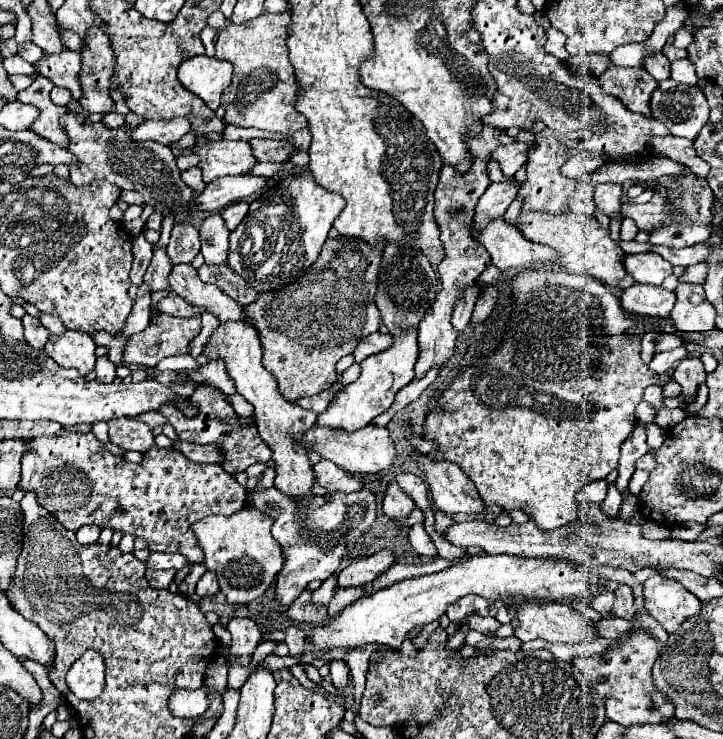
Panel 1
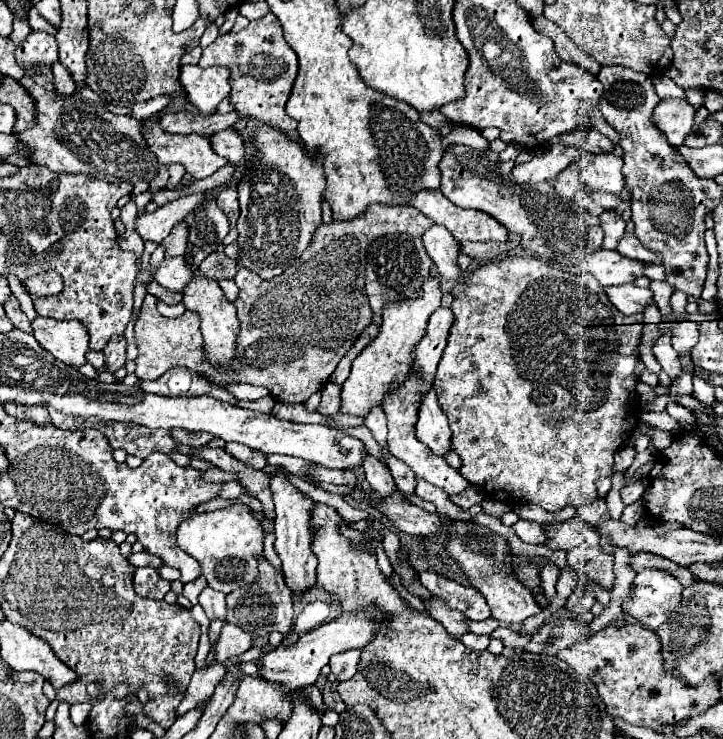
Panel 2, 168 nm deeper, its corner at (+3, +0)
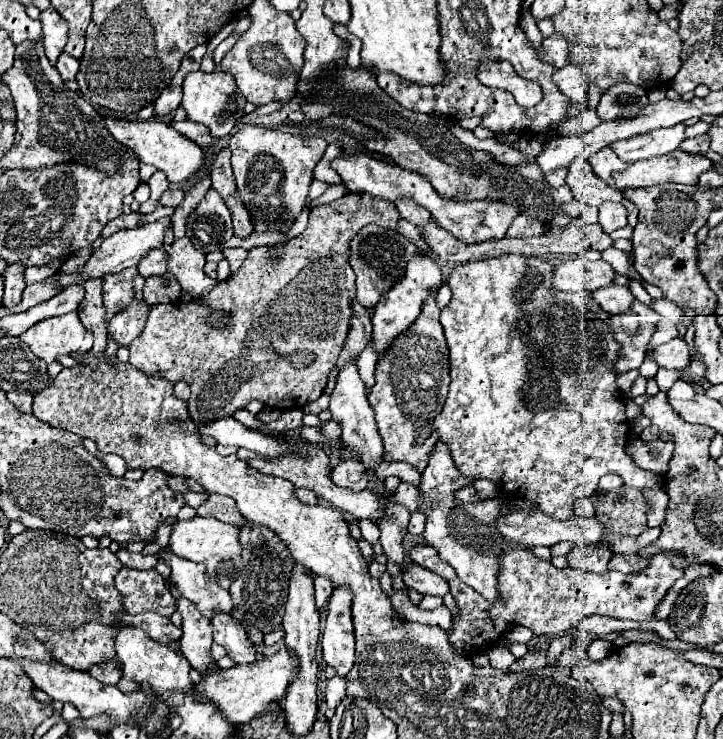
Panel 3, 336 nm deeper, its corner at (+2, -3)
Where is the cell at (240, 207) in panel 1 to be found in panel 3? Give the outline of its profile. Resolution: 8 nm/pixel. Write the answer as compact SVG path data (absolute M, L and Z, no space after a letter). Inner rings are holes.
M222 148L216 156L216 160L212 162L212 188L218 190L218 194L228 200L234 192L236 192L236 184L234 184L234 176L232 176L232 166L230 166L230 148Z

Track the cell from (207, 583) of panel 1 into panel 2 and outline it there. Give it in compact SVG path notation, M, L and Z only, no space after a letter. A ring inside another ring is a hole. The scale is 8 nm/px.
M205 587L201 591L201 595L199 595L199 603L205 609L209 619L225 619L225 613L227 613L227 609L225 609L225 593L215 591L211 587Z

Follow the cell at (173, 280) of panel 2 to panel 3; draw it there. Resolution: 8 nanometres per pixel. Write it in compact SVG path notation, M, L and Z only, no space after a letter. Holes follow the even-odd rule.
M152 248L142 260L138 262L140 276L162 276L166 274L166 252L162 248Z

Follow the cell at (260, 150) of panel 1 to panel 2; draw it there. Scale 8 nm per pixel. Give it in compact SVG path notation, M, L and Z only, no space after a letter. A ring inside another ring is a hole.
M225 129L225 131L219 131L211 137L211 143L213 143L213 149L215 153L219 153L221 157L227 157L231 163L245 163L247 161L247 145L245 145L245 139L235 133L233 129Z

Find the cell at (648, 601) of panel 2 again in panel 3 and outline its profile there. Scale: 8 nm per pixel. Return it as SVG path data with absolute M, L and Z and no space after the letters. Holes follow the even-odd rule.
M418 544L408 550L412 562L442 576L450 584L450 594L456 600L458 614L452 614L452 628L448 632L450 646L458 654L474 654L496 646L506 632L516 626L530 628L538 636L558 636L578 626L584 616L602 614L610 618L650 620L652 612L666 596L668 588L684 574L682 568L674 568L668 556L652 556L648 566L638 574L604 572L592 574L578 568L556 568L550 560L540 560L530 548L512 546L502 550L498 564L498 600L486 602L478 592L470 590L450 568L438 552L428 544Z

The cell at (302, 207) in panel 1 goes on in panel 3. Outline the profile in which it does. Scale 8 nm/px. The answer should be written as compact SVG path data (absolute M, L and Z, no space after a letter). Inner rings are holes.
M240 126L230 138L232 170L242 202L250 210L254 230L288 230L306 206L312 170L324 156L328 142L322 136L300 136L266 126Z

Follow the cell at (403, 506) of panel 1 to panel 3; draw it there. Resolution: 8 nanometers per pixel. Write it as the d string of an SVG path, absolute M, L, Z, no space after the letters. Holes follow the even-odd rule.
M356 358L350 360L350 364L346 364L338 376L336 388L330 396L330 412L332 412L332 420L342 426L342 440L348 444L348 448L352 452L360 452L356 454L356 458L362 460L366 468L374 468L382 460L384 446L382 446L382 438L378 436L378 428L374 422L374 410L370 408L368 398L366 398L366 386L358 374Z

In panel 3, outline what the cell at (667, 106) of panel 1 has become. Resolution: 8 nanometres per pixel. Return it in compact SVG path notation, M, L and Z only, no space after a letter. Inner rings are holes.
M676 124L672 128L662 128L644 136L634 136L630 140L620 140L612 144L612 150L618 154L620 160L632 164L638 160L648 160L654 156L662 156L668 152L678 150L680 142L684 140L684 124Z

